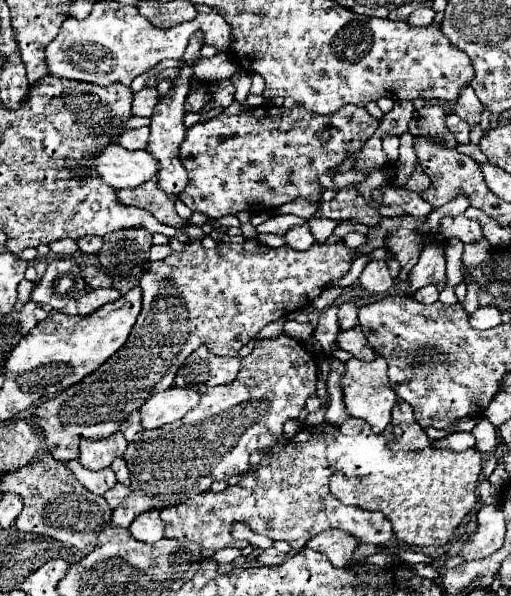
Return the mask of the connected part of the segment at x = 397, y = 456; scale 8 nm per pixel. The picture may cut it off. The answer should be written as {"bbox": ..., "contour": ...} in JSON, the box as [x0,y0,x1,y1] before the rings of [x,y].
{"bbox":[331,401,483,547],"contour":[[[399,401],[393,409],[397,409],[397,425],[403,429],[403,435],[393,435],[393,441],[391,431],[375,435],[367,423],[359,419],[349,419],[341,425],[345,435],[353,435],[353,439],[375,439],[375,449],[387,451],[381,453],[377,473],[373,475],[347,477],[341,471],[333,473],[331,493],[343,501],[343,505],[385,513],[393,523],[393,533],[407,545],[443,547],[453,541],[457,527],[477,505],[477,483],[483,469],[483,455],[473,447],[465,451],[433,447],[433,441],[427,437],[423,427],[413,419],[409,403]]]}

